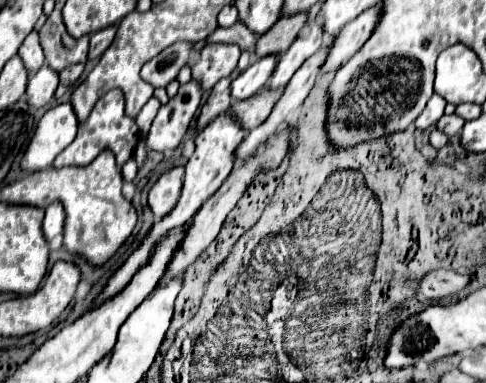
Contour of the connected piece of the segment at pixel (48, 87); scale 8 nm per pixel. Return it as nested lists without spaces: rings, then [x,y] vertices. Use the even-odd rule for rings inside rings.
[[[43,65],[37,73],[29,77],[27,103],[35,109],[51,103],[57,85],[59,85],[59,73],[53,71],[49,65]]]

